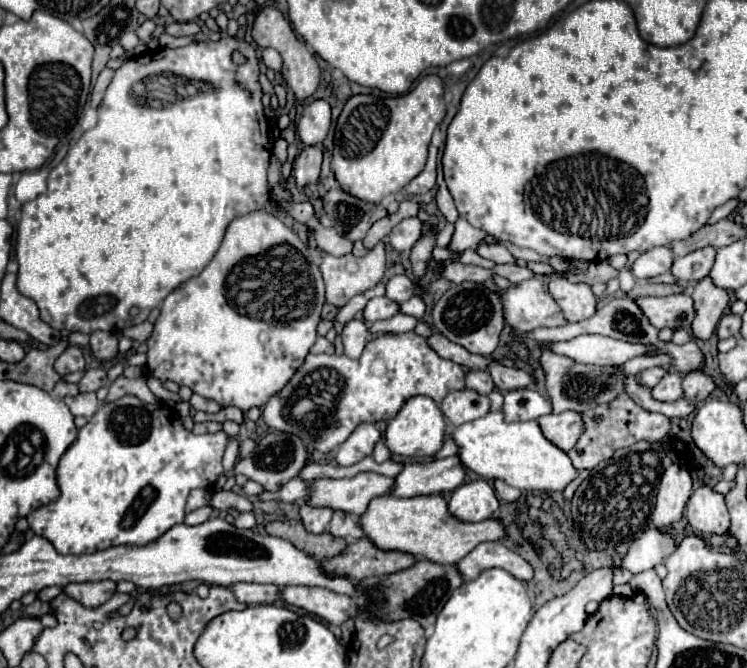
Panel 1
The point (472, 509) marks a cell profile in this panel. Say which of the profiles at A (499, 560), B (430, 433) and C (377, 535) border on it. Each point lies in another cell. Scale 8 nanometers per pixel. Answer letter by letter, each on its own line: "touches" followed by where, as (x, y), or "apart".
A: apart
B: apart
C: touches (463, 520)

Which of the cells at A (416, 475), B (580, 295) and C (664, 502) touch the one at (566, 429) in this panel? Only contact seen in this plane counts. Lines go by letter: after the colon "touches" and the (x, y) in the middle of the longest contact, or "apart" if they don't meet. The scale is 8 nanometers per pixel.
A: apart
B: apart
C: apart

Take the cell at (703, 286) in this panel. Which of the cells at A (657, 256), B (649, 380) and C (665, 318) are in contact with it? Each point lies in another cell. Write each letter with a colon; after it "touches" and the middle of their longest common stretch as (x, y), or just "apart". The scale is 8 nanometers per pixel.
A: apart
B: apart
C: touches (694, 309)

